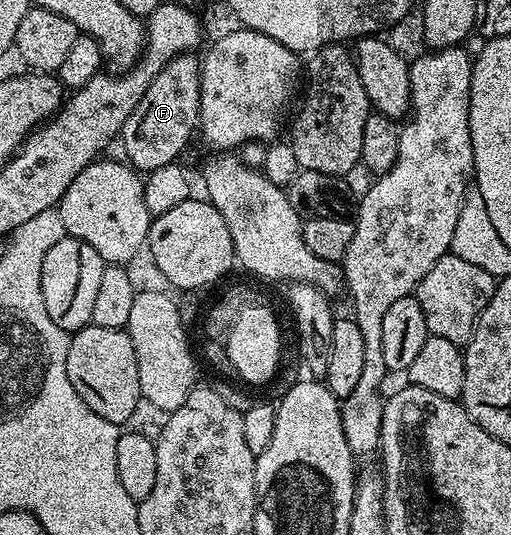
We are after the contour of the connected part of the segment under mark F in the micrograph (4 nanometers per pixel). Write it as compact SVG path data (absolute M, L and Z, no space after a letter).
M185 53L169 59L149 78L146 93L142 101L138 101L134 113L130 113L122 132L127 162L137 172L147 173L177 162L187 149L192 134L197 134L200 125L200 77L201 60L195 54Z

